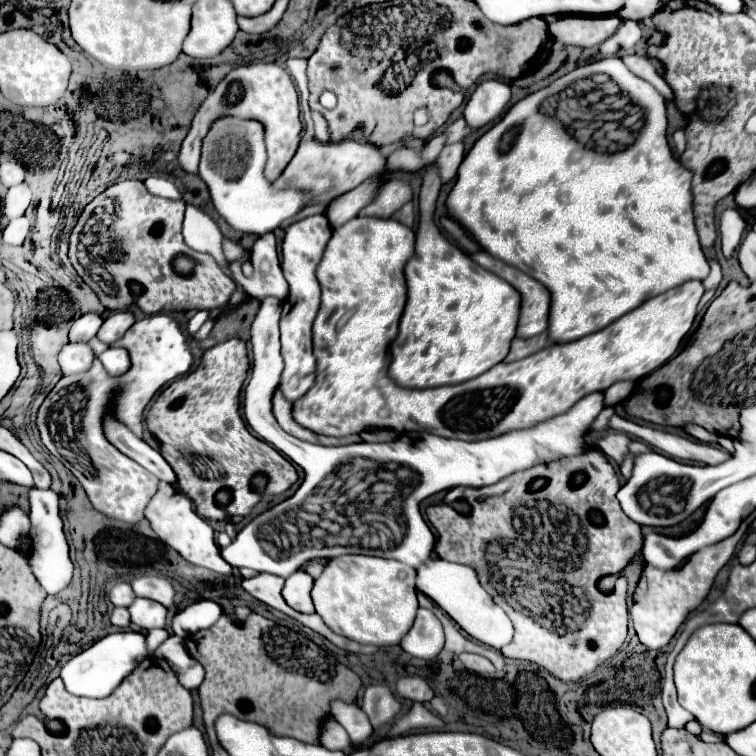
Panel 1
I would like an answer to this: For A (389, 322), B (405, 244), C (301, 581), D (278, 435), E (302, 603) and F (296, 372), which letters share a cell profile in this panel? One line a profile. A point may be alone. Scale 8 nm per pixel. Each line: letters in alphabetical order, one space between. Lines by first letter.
A B
C E
D
F

